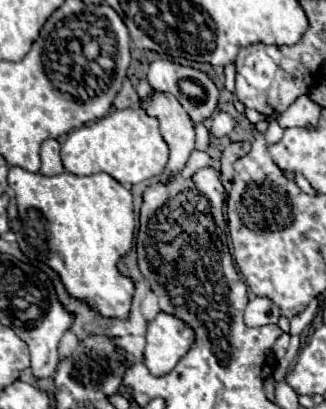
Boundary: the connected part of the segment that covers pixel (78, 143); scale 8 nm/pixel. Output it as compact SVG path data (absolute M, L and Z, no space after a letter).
M140 106L114 110L92 124L72 130L62 142L60 154L68 172L78 176L106 172L120 184L138 184L160 176L168 162L168 146L160 136L158 120Z

